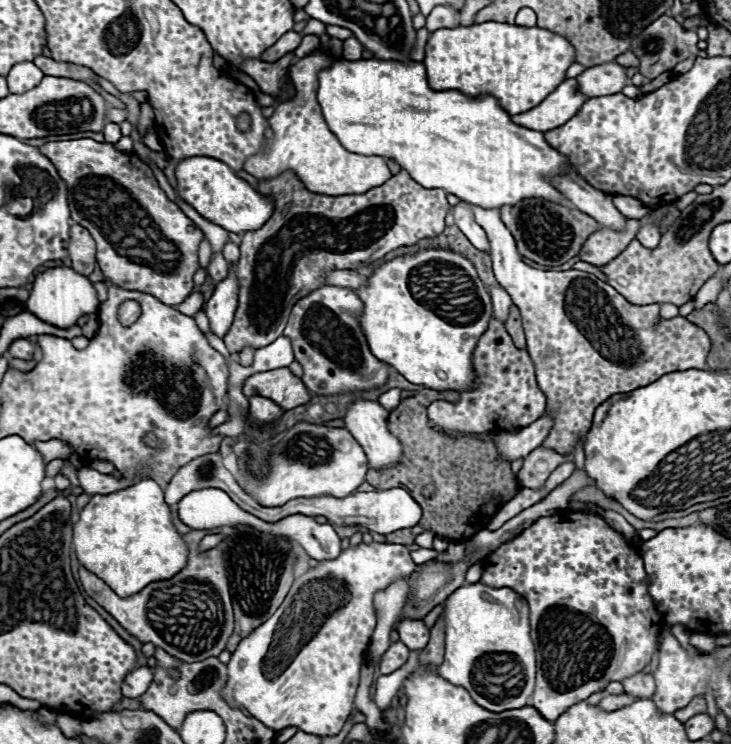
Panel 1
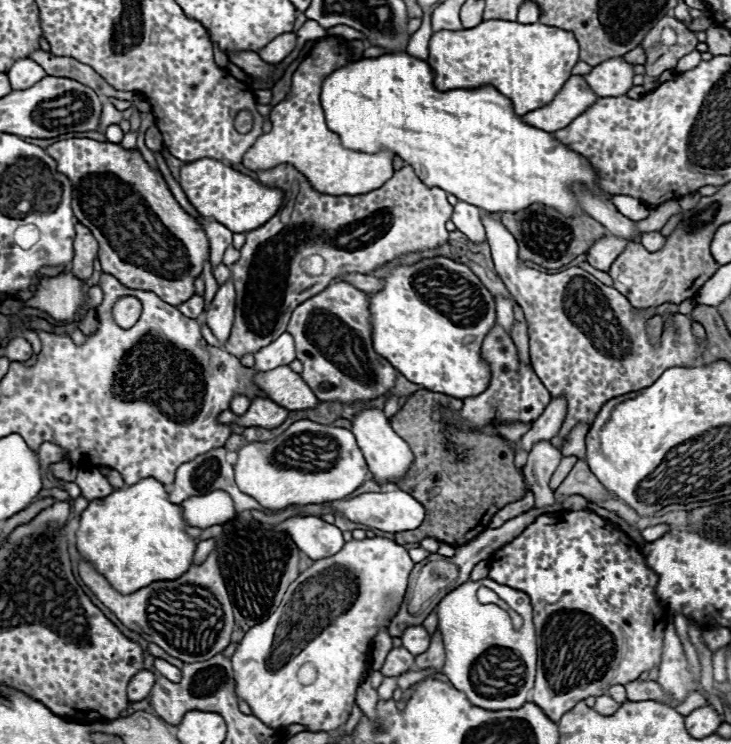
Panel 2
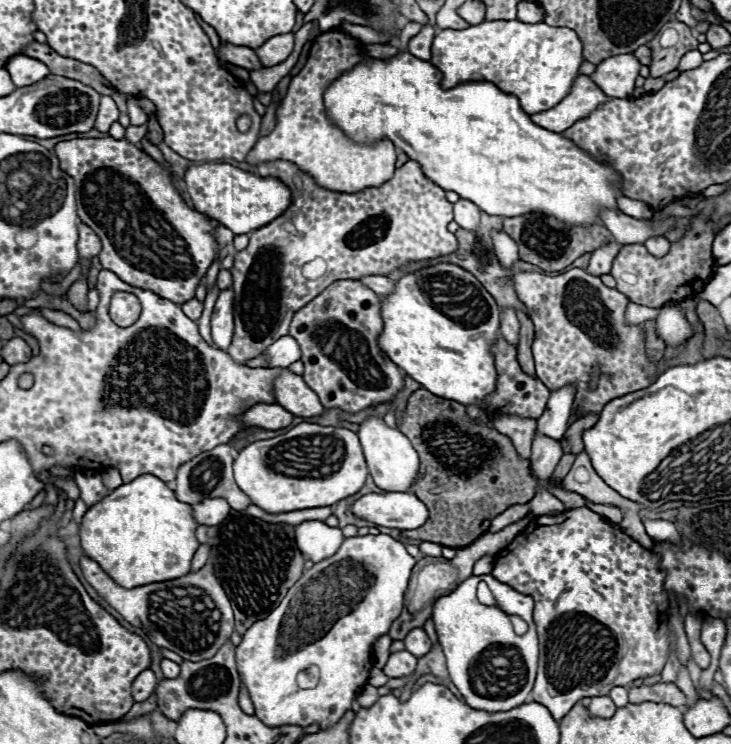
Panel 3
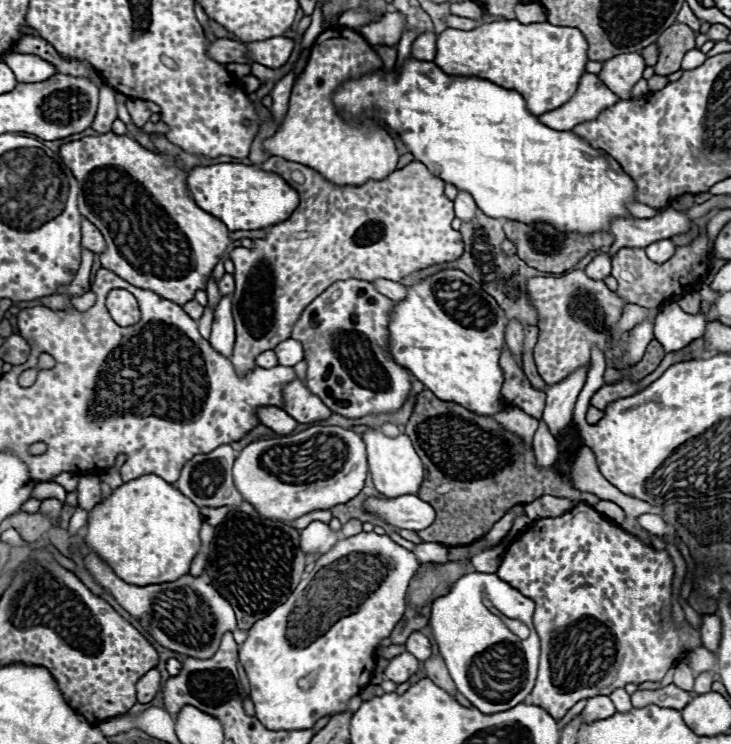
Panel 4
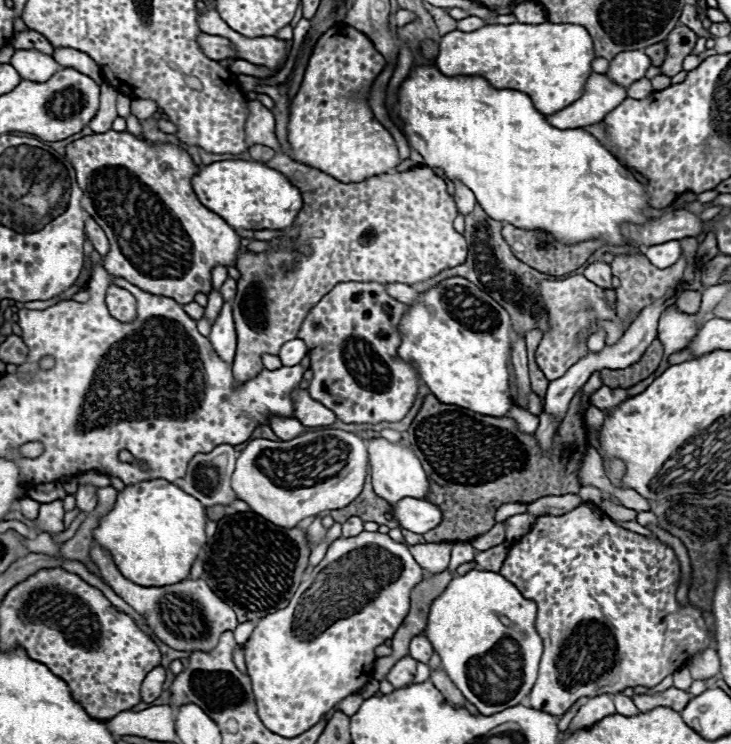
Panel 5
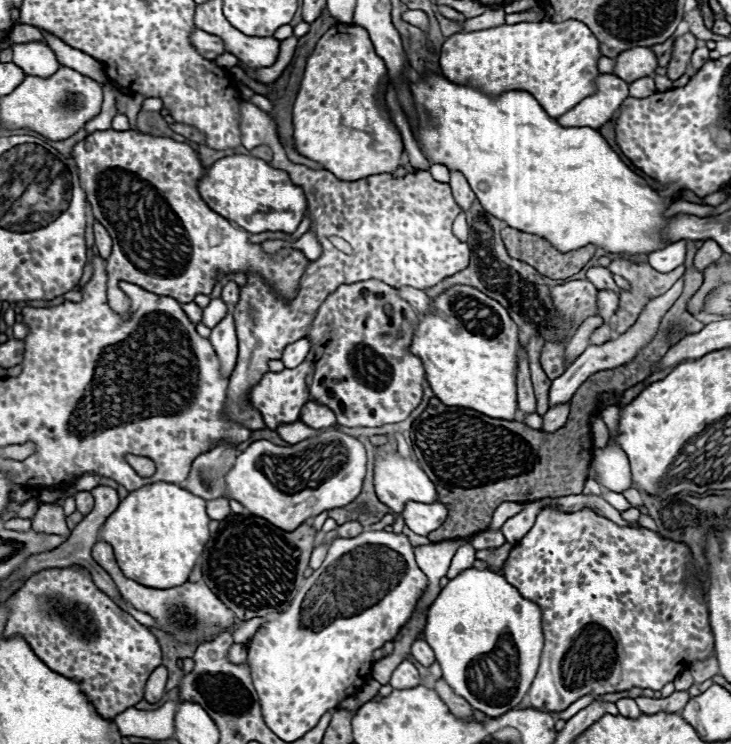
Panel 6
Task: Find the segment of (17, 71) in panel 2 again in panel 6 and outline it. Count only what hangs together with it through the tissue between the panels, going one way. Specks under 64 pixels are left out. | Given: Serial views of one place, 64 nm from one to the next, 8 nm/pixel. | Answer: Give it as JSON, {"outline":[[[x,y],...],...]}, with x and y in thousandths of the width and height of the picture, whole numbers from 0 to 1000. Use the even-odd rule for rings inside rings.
{"outline":[[[36,56],[36,59],[16,59],[19,67],[19,86],[33,94],[33,99],[41,102],[71,102],[82,83],[74,73],[74,67],[60,56]]]}

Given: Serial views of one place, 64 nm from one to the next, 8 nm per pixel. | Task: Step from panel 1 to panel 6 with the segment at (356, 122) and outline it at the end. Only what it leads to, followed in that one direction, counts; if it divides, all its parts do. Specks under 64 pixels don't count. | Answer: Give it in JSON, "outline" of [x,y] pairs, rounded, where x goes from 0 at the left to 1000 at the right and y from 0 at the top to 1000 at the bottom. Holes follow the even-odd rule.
{"outline":[[[596,99],[561,113],[561,124],[575,161],[575,177],[569,177],[569,183],[580,204],[594,220],[607,220],[616,228],[632,231],[662,282],[695,298],[695,304],[741,317],[766,339],[782,339],[813,328],[840,341],[886,344],[895,333],[911,333],[911,328],[917,328],[906,320],[906,309],[919,290],[908,290],[908,285],[925,269],[911,272],[884,239],[873,237],[851,218],[845,204],[837,202],[818,175],[804,169],[766,169],[725,124],[692,124],[681,132],[668,132],[651,118],[621,113]]]}

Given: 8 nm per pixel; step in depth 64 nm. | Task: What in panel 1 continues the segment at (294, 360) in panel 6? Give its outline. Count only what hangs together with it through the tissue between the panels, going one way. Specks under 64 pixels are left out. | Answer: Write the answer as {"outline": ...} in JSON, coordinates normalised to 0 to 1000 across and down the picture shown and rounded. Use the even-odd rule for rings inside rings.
{"outline":[[[383,452],[372,462],[367,462],[361,468],[353,468],[347,473],[345,492],[350,495],[350,500],[367,500],[367,497],[397,492],[399,487],[402,487],[402,476],[399,476],[397,454],[394,452]]]}

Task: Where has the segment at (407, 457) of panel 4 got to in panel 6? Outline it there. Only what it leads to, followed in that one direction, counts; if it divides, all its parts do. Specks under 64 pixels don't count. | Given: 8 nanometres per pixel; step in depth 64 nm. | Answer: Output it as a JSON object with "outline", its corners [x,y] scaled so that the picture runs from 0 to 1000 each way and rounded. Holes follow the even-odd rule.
{"outline":[[[525,599],[514,602],[514,618],[512,618],[512,653],[514,653],[514,664],[517,664],[520,675],[525,675],[539,691],[547,691],[550,683],[555,680],[555,675],[561,675],[561,672],[572,672],[577,677],[599,675],[599,664],[596,664],[591,645],[577,634],[577,629],[564,616],[550,618],[544,608],[525,610],[523,605],[525,605]]]}

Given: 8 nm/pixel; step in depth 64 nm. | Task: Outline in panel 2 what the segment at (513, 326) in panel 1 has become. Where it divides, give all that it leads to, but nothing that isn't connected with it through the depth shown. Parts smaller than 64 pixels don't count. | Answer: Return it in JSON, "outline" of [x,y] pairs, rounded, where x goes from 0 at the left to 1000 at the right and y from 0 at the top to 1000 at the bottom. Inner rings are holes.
{"outline":[[[703,411],[703,441],[700,441],[700,457],[709,468],[709,478],[714,484],[714,489],[725,492],[725,473],[722,473],[722,438],[720,438],[720,427],[711,417],[711,411]]]}

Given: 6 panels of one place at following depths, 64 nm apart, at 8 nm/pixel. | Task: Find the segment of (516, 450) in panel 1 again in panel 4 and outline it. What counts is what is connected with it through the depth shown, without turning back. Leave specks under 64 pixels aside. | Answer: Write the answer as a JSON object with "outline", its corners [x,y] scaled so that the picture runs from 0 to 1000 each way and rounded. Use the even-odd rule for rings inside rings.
{"outline":[[[807,489],[788,495],[780,505],[774,505],[774,511],[747,522],[747,548],[744,548],[741,565],[750,570],[758,586],[766,586],[769,578],[780,570],[785,540],[802,513],[804,497],[807,497]]]}

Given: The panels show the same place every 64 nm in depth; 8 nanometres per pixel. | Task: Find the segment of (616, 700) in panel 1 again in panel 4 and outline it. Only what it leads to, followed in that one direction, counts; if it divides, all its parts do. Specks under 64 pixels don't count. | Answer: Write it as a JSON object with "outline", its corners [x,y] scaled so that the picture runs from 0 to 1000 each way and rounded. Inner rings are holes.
{"outline":[[[813,935],[813,938],[804,938],[804,946],[793,957],[793,965],[799,970],[813,970],[813,968],[826,968],[837,962],[840,957],[843,952],[832,935]]]}

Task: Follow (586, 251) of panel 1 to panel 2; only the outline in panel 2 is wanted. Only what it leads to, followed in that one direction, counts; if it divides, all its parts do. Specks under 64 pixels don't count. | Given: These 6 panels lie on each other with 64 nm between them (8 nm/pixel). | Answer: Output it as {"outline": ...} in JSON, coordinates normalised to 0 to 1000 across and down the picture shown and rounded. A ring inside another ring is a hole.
{"outline":[[[927,269],[908,272],[897,282],[892,282],[886,293],[881,293],[881,296],[873,298],[873,309],[876,312],[900,312],[922,288],[930,288],[930,285],[933,285],[933,280],[930,280]],[[837,315],[821,320],[813,325],[813,331],[804,336],[804,355],[813,358],[815,363],[832,366],[834,355],[843,349],[843,344],[856,333],[859,323],[843,320]]]}

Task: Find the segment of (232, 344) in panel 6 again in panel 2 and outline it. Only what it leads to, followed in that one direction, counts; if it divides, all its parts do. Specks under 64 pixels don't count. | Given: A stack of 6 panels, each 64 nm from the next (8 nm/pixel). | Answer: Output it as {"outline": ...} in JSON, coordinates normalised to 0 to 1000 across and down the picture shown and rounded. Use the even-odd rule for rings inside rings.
{"outline":[[[312,376],[298,387],[285,417],[285,438],[301,462],[309,462],[309,457],[315,454],[317,430],[320,430],[320,406],[323,406],[323,392],[317,376]]]}

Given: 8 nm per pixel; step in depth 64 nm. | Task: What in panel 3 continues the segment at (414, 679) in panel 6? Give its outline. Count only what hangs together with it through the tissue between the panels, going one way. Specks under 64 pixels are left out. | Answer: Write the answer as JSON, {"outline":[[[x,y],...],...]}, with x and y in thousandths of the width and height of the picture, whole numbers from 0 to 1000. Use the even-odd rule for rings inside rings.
{"outline":[[[550,874],[550,876],[534,879],[534,884],[525,895],[525,906],[531,911],[553,911],[553,909],[561,909],[569,901],[569,892],[572,892],[572,884],[564,882],[561,876]]]}

